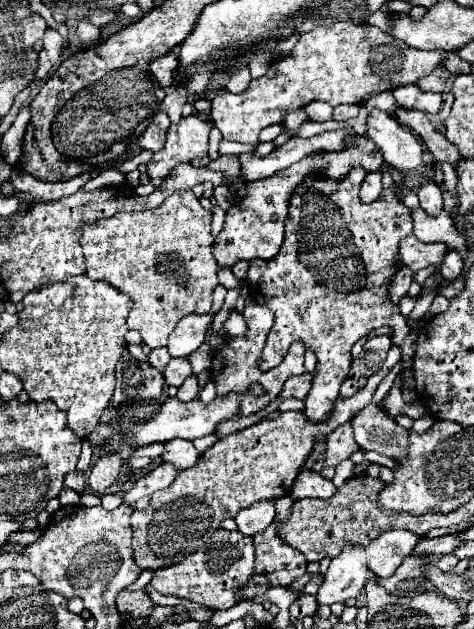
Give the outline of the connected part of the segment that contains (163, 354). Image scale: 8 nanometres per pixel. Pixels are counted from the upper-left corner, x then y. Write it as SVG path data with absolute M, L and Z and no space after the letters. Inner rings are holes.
M161 347L161 349L153 349L153 351L149 353L149 357L147 357L147 361L149 361L155 369L159 369L159 371L163 371L163 369L167 367L169 359L171 359L171 355L169 355L169 351L167 351L165 347Z

